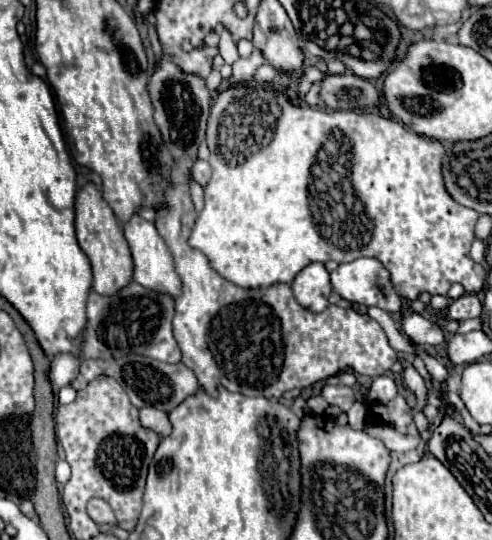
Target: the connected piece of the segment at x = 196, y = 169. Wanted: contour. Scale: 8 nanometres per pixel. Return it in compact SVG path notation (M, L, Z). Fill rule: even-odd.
M196 160L192 166L192 176L200 186L206 186L206 182L210 178L210 164L206 160Z

